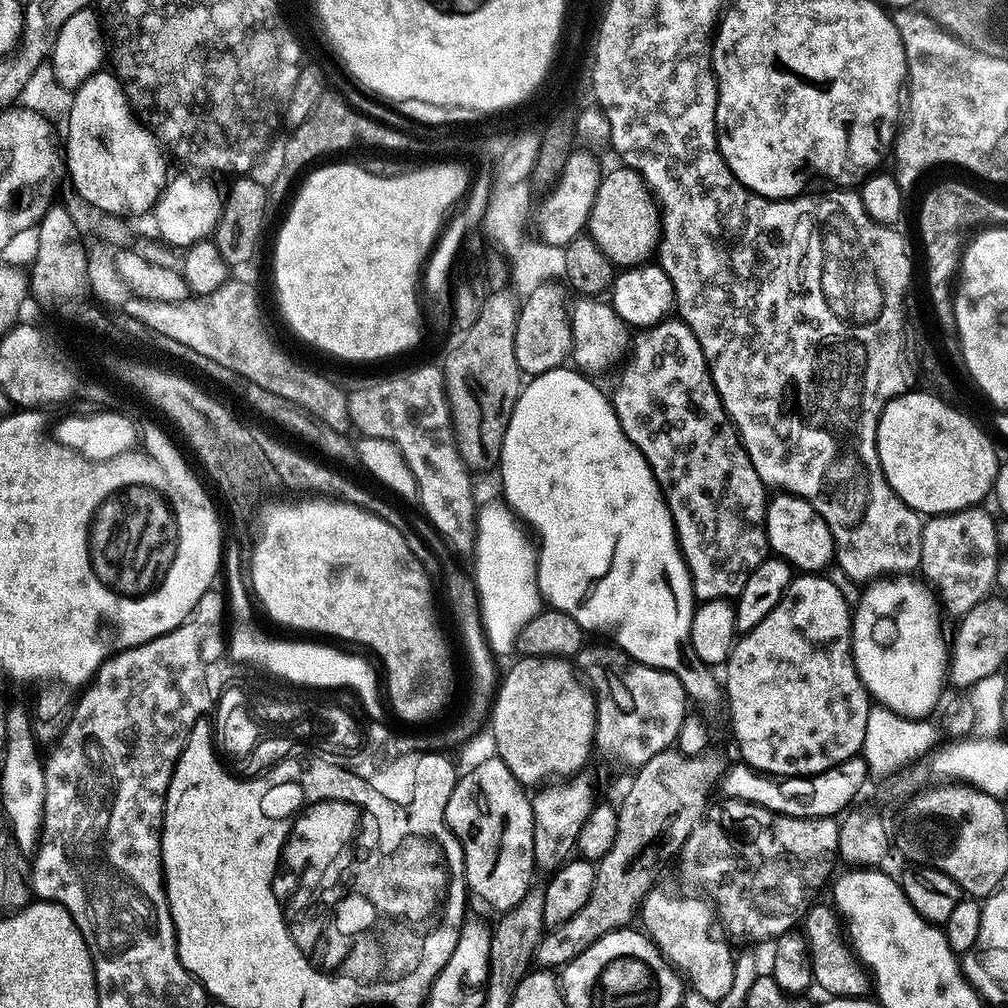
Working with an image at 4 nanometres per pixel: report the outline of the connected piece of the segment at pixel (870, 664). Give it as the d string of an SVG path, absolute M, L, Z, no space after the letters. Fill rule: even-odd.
M900 574L895 578L882 578L875 581L866 592L860 596L860 605L855 605L852 612L852 657L856 663L856 669L860 675L860 681L864 683L864 689L869 694L869 697L877 704L885 704L887 708L894 710L895 712L902 713L904 716L915 716L917 718L929 717L932 711L937 711L938 705L941 703L944 688L946 689L946 681L948 679L948 653L950 651L949 645L946 643L946 636L944 640L944 632L940 629L940 616L941 611L938 609L937 599L933 596L933 593L929 591L927 587L919 579L909 578L907 575Z

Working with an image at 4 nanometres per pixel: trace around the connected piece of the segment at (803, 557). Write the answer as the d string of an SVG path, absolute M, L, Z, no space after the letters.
M776 494L768 501L768 513L766 514L766 534L768 535L769 549L779 559L785 560L792 565L793 569L799 570L804 574L820 574L825 571L824 567L834 560L834 549L832 547L832 535L830 526L800 496L791 494Z

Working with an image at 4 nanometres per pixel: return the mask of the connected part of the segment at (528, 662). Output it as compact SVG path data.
M520 656L513 659L512 662L512 669L505 674L504 681L502 681L502 676L498 687L495 689L494 699L490 704L490 724L492 720L492 744L496 747L493 748L495 755L499 756L502 762L506 762L510 774L514 774L516 781L525 786L531 786L531 784L540 786L545 782L555 781L557 778L575 777L579 773L576 771L587 762L588 755L593 755L594 752L594 741L596 738L596 697L592 695L587 683L581 679L577 669L567 659L559 656Z

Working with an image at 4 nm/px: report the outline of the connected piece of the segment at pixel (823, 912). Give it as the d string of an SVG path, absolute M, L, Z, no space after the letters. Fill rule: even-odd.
M813 903L812 907L805 912L802 921L802 935L805 943L808 944L815 987L817 989L820 987L822 991L828 992L824 994L829 997L867 997L870 992L870 978L846 941L841 921L835 911L827 903L824 904Z

